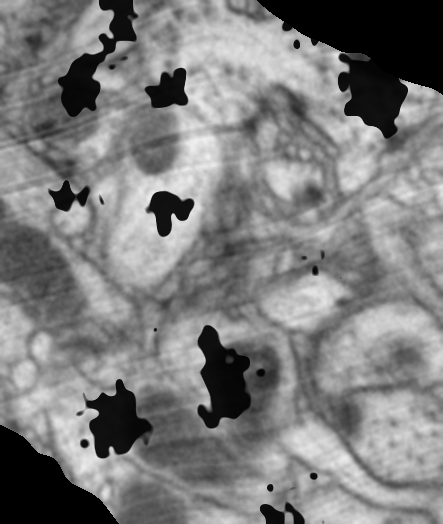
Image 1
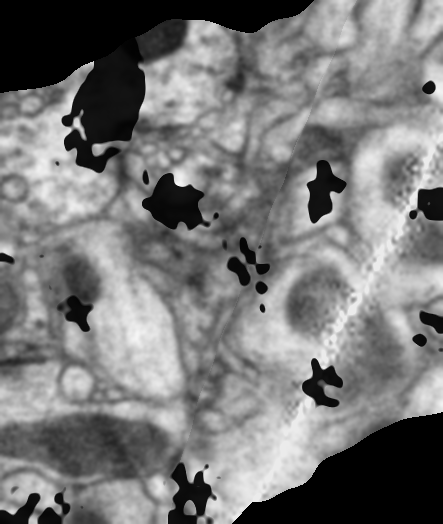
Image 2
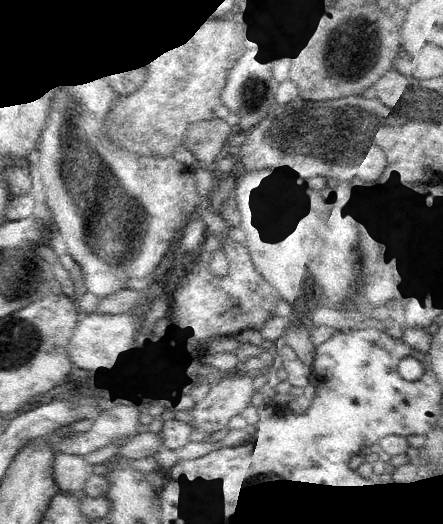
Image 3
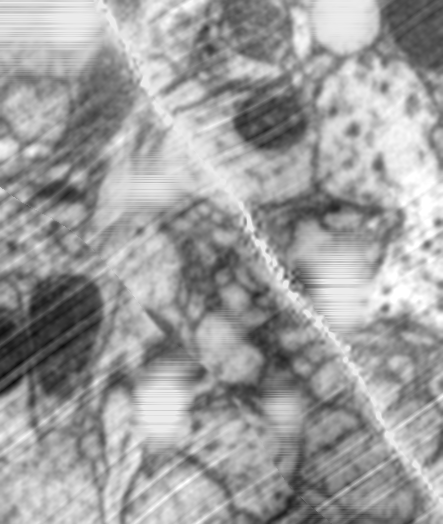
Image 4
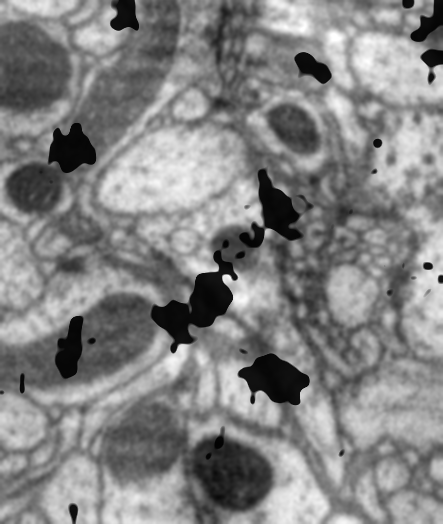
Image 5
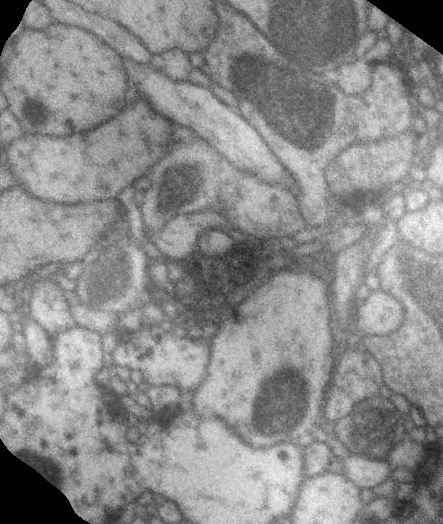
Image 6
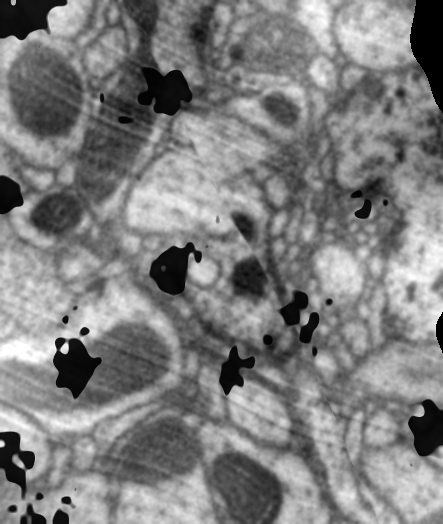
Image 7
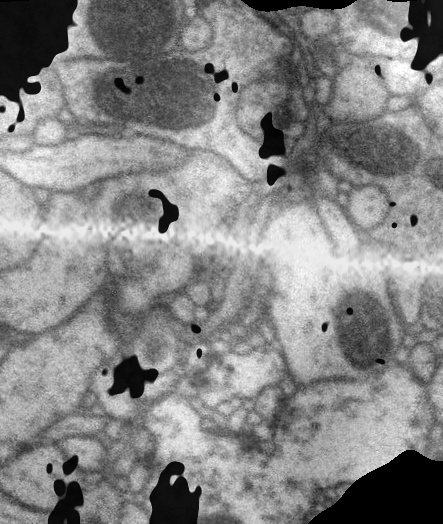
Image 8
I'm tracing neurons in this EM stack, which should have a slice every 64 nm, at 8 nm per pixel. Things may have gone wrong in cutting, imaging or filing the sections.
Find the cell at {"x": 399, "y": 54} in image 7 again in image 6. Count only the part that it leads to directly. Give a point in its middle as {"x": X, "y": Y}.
{"x": 326, "y": 504}

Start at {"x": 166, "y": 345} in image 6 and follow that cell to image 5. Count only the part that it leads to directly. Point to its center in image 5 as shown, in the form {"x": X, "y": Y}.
{"x": 350, "y": 291}

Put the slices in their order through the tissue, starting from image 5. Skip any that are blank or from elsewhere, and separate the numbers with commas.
5, 7, 3, 2, 1, 4, 8, 6

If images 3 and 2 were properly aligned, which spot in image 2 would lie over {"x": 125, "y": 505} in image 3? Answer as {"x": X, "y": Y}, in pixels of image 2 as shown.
{"x": 276, "y": 50}

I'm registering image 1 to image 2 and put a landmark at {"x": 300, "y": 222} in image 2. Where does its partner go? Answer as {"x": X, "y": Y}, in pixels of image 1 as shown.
{"x": 283, "y": 310}

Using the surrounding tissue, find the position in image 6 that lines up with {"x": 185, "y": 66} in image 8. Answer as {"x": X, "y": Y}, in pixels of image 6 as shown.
{"x": 321, "y": 92}

